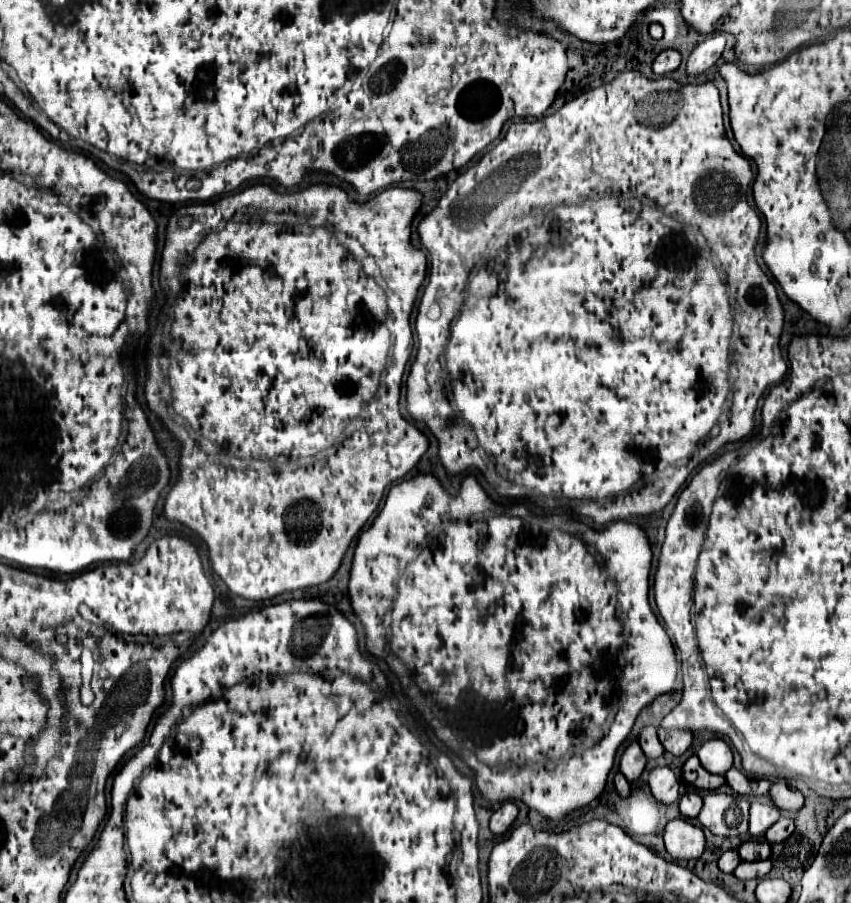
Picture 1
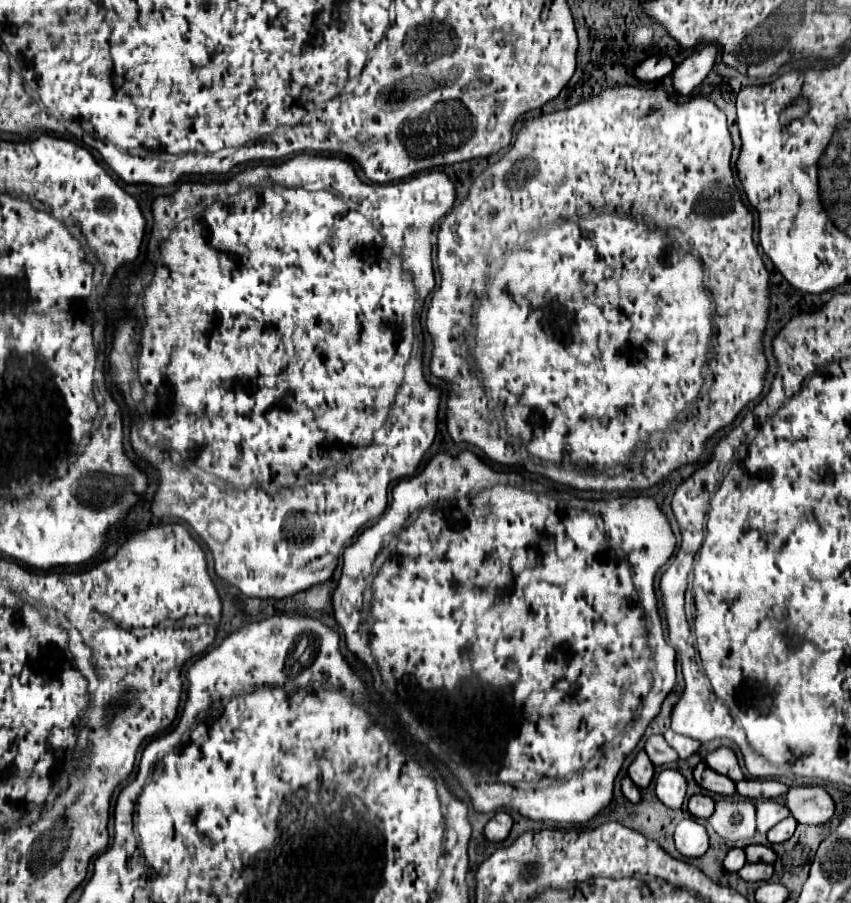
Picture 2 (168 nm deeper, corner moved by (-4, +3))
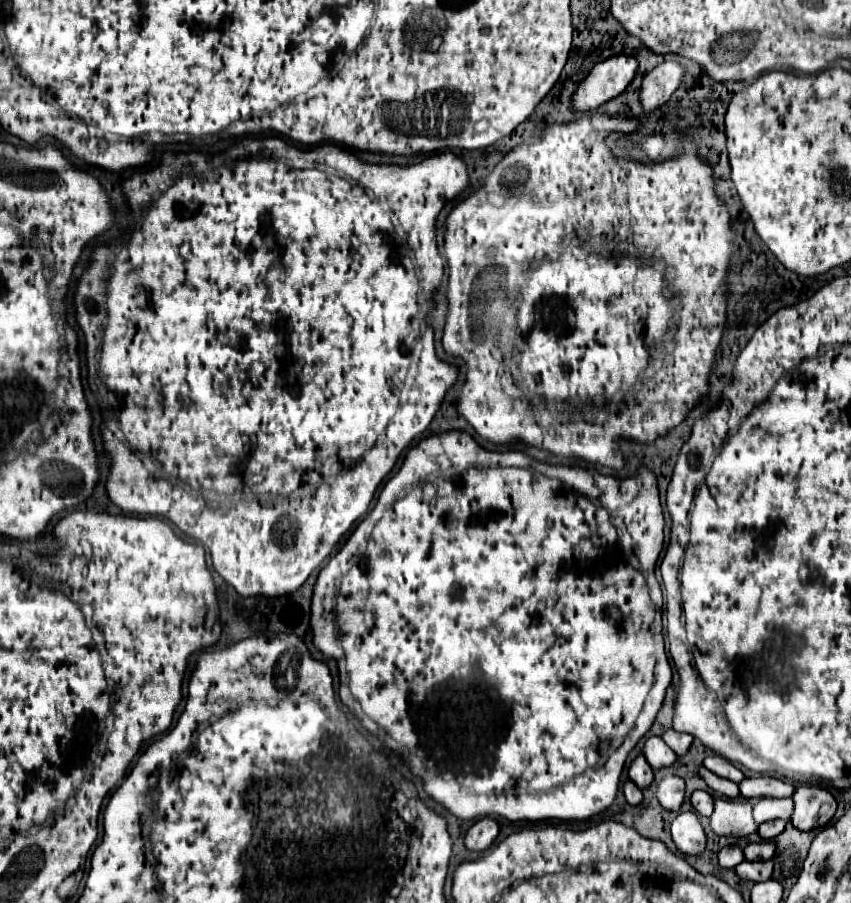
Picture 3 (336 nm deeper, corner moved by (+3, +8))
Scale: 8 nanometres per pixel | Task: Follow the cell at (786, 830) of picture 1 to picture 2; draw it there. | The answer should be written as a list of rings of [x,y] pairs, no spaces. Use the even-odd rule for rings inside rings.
[[[793,816],[785,818],[781,824],[775,824],[775,826],[769,830],[769,834],[767,834],[769,842],[775,844],[775,842],[785,842],[785,840],[789,840],[789,838],[793,836],[793,832],[795,832],[795,826],[797,826],[797,822],[793,820]]]

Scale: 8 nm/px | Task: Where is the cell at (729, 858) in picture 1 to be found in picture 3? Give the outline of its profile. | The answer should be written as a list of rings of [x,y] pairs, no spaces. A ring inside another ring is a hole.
[[[728,845],[728,847],[720,849],[720,853],[718,853],[718,861],[720,861],[722,867],[728,867],[728,869],[736,867],[738,863],[744,861],[742,847],[738,847],[738,845]]]

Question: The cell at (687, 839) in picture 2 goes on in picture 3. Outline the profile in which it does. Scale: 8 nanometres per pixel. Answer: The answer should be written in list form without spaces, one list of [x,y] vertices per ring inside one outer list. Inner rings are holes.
[[[680,813],[672,821],[672,839],[684,855],[700,855],[704,851],[706,835],[696,813]]]

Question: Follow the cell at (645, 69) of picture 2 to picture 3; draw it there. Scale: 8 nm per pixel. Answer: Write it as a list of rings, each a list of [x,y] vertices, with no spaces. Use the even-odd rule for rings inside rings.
[[[626,55],[610,57],[594,65],[590,75],[578,85],[572,97],[574,109],[588,111],[614,99],[630,85],[636,71],[638,71],[638,61]]]

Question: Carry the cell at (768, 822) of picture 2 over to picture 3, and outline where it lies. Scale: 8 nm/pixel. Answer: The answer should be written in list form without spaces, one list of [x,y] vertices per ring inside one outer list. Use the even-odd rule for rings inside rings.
[[[764,797],[754,803],[754,821],[756,825],[762,825],[772,819],[784,819],[788,821],[792,815],[792,801],[790,799],[772,799]]]

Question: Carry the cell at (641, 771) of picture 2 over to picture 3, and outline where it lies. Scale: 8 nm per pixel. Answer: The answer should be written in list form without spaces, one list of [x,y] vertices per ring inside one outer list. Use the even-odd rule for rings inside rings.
[[[642,753],[630,763],[628,777],[630,777],[640,789],[644,789],[644,787],[648,787],[648,785],[652,783],[652,779],[654,779],[654,771],[652,771],[652,767],[646,763],[646,759],[644,759]]]

